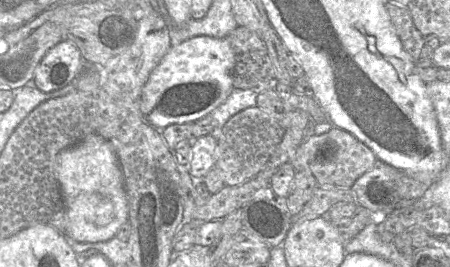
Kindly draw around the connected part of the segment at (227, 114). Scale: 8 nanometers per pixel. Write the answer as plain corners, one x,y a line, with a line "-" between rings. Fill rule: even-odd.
234,88
228,98
211,113
213,130
210,135
218,139
223,126
233,115
257,105
257,95
251,90

